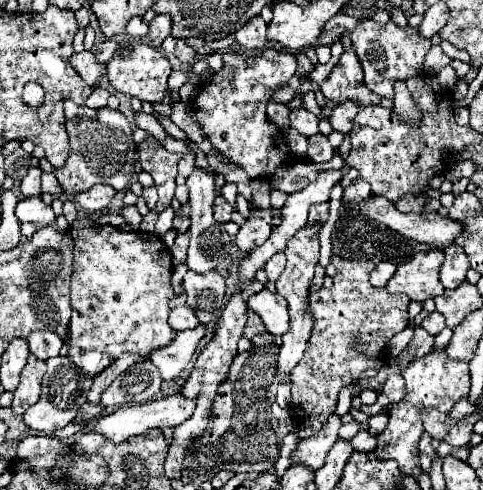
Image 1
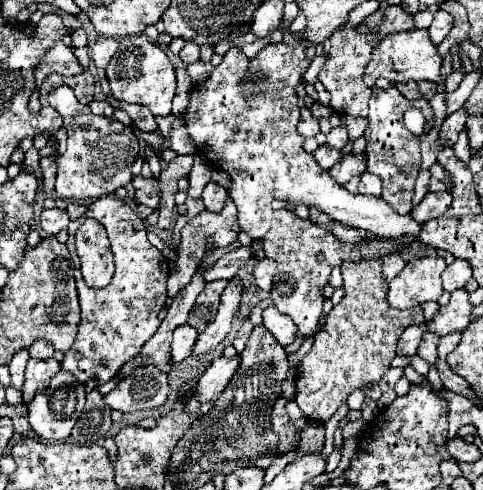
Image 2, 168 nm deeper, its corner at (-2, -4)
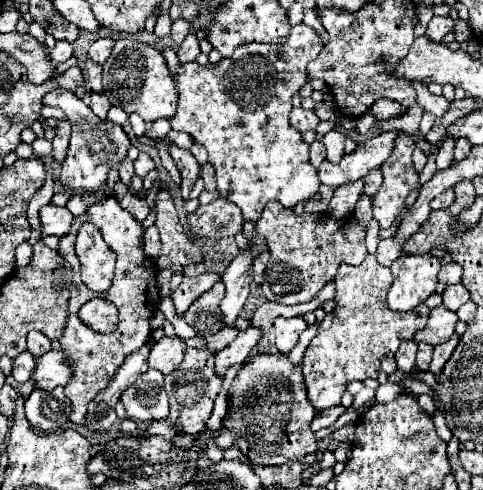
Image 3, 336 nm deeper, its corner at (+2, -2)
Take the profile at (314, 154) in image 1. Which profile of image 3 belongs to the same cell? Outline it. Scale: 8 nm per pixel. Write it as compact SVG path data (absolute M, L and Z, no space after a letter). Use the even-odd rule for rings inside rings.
M315 140L311 146L309 146L309 160L315 168L319 168L319 164L325 160L325 146L321 140Z

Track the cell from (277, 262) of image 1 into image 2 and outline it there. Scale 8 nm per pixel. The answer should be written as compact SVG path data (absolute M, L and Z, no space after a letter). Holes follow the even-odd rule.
M269 258L257 262L257 266L255 266L255 280L257 280L257 286L261 290L267 290L267 292L271 290L273 278L275 278L275 270L277 270L277 264L273 260L269 260Z

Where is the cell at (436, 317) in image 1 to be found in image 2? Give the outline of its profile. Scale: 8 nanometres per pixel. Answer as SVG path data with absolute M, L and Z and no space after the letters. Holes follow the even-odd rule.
M425 332L423 334L423 340L421 340L421 344L419 344L419 350L417 350L417 354L421 356L421 358L425 358L429 364L435 364L437 362L437 344L439 344L439 336L437 334L433 334L433 332Z

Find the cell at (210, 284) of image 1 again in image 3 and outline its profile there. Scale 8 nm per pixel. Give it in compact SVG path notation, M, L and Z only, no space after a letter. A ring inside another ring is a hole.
M223 282L213 284L211 290L207 290L203 296L199 296L191 308L185 312L185 322L189 326L193 326L197 330L199 336L207 338L215 332L219 332L221 328L225 328L225 322L221 320L221 310L219 310L219 302L225 296L225 286Z

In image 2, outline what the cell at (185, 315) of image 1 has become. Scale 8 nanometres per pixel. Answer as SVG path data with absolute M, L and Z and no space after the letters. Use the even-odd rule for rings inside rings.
M181 324L177 326L177 330L173 332L173 344L171 344L171 358L173 358L173 364L181 362L183 358L189 356L195 340L197 340L199 332L189 326L189 324Z

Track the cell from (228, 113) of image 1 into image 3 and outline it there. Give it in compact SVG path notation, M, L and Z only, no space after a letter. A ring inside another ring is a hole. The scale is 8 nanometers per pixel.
M299 24L291 28L291 36L285 44L251 42L237 48L233 56L223 58L219 64L199 66L197 62L189 62L181 64L175 74L179 106L177 114L171 118L171 128L189 132L195 142L207 148L209 162L217 172L217 190L223 198L241 208L245 220L255 222L261 218L261 210L269 200L279 200L285 208L293 208L299 200L309 200L315 196L321 186L317 170L309 162L309 144L289 122L289 114L293 110L291 98L307 82L305 66L319 56L321 48L321 36L311 26Z

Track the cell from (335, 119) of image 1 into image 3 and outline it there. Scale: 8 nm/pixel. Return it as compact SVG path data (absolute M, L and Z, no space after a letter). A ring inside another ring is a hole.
M331 130L329 134L323 136L323 144L327 148L327 160L329 162L337 162L341 160L341 156L345 154L343 148L345 148L345 136L339 132L339 130Z

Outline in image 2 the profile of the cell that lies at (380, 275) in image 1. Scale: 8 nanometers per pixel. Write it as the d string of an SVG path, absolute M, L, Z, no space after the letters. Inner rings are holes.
M399 254L385 256L385 260L383 260L383 278L385 278L385 282L391 282L395 276L399 276L403 266L405 266L405 262L401 260Z

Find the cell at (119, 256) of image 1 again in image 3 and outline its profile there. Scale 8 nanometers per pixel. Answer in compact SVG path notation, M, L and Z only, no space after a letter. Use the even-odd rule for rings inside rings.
M109 196L109 198L105 198L97 204L91 204L85 214L74 217L71 232L60 239L57 251L73 268L73 284L71 284L71 296L69 296L69 316L67 316L67 324L65 324L65 330L63 330L63 336L61 336L61 348L67 356L67 360L73 364L73 378L65 386L65 396L71 400L69 420L75 422L75 424L85 424L87 404L93 400L93 396L97 396L97 392L107 388L113 374L123 364L123 360L131 352L139 350L149 340L149 334L151 334L149 332L149 320L153 318L153 314L157 310L159 290L157 290L157 282L155 282L157 268L145 256L145 252L141 248L141 242L139 242L141 234L143 234L141 224L127 210L123 210L113 196ZM85 222L95 224L101 230L107 246L111 246L117 252L117 272L115 272L115 278L113 278L113 284L111 284L109 292L103 292L103 294L91 292L81 282L80 262L75 252L75 241L77 231ZM93 298L105 298L105 300L109 300L117 306L119 326L113 334L97 334L79 320L79 316L77 316L79 308L85 302L93 300Z

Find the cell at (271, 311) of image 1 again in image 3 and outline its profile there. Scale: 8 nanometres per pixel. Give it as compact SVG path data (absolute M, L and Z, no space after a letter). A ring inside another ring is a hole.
M277 318L273 326L277 334L277 350L289 352L297 344L299 334L307 328L307 322L303 318Z

